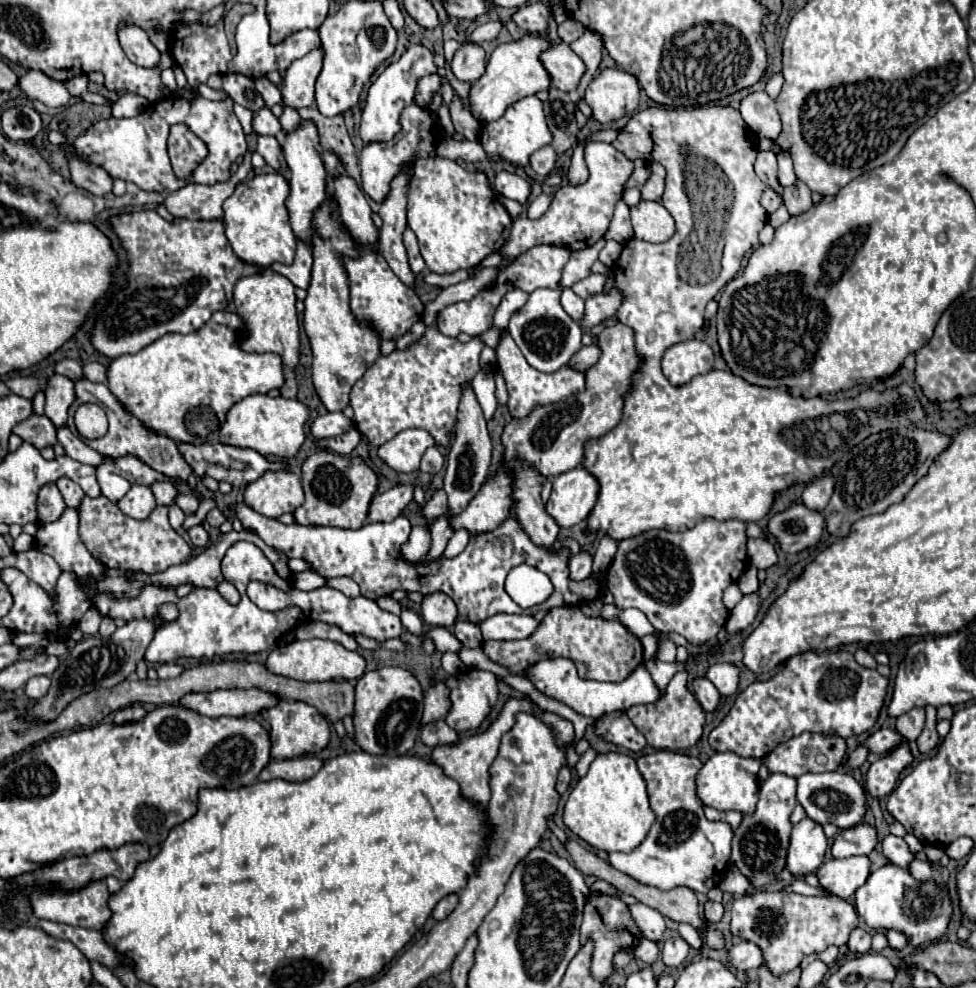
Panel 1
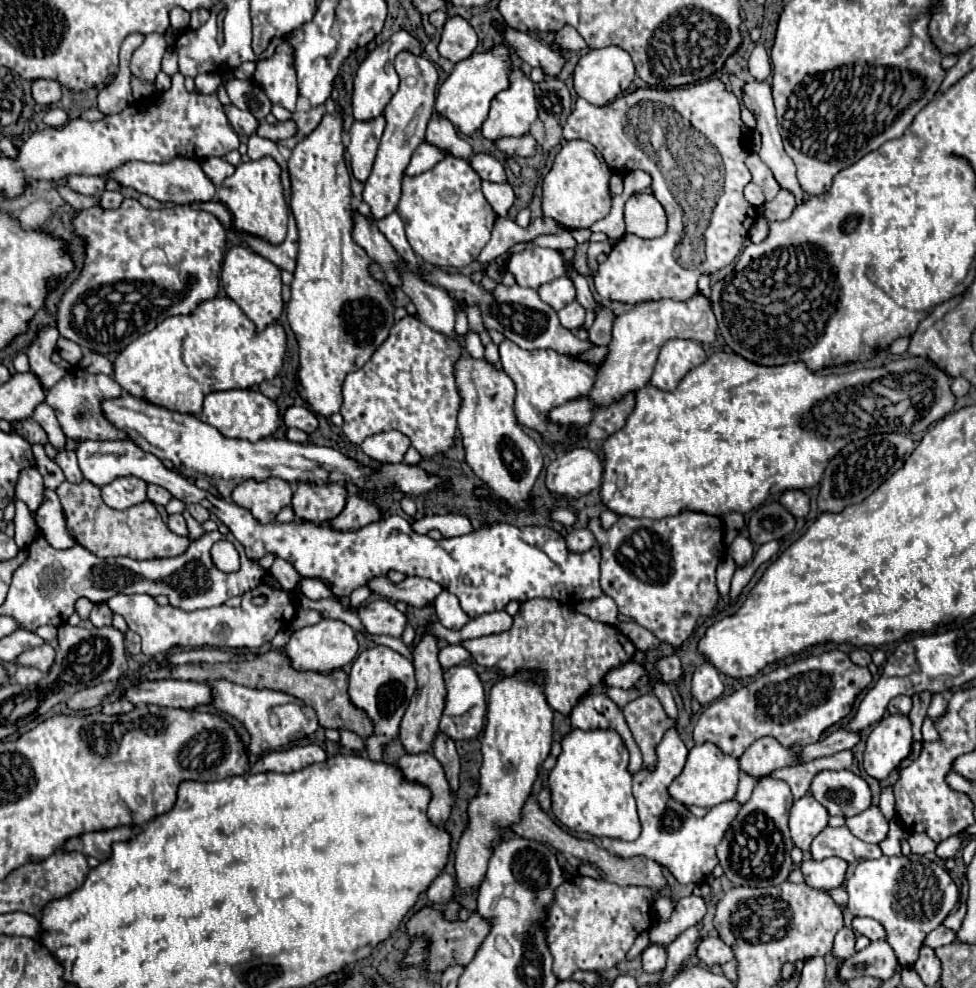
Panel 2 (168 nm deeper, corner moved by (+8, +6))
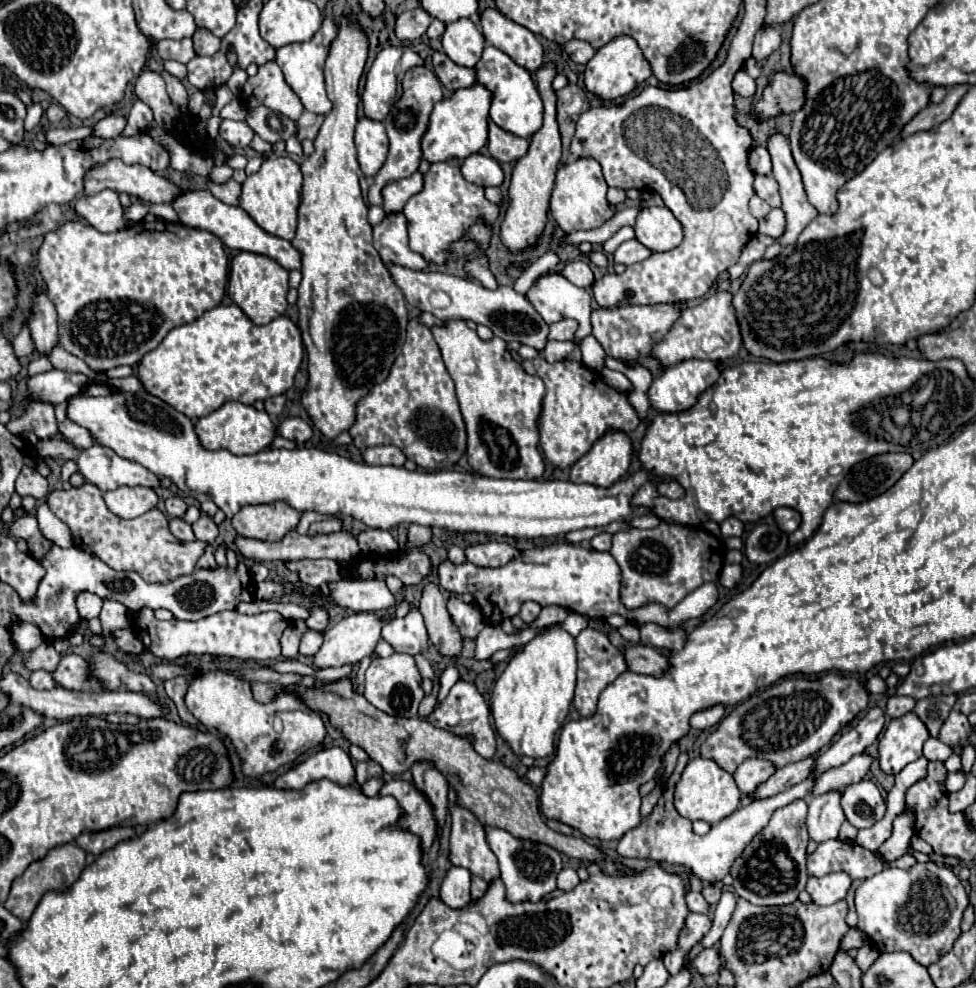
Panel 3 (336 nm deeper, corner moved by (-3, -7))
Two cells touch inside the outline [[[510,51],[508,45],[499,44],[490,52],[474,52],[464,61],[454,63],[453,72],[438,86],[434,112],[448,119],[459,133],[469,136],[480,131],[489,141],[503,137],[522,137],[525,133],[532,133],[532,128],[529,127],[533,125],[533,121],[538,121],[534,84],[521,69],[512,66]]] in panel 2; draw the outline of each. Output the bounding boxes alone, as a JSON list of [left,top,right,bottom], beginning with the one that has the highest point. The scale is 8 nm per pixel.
[[434,44,510,135],[480,67,538,141]]

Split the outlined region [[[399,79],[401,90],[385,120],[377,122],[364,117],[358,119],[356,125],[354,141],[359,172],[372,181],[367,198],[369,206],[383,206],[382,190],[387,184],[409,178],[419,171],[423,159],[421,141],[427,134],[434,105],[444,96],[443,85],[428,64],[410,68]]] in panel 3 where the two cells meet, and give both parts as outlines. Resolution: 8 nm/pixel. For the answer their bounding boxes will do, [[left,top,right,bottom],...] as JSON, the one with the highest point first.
[[367,64,444,206],[354,117,389,181]]

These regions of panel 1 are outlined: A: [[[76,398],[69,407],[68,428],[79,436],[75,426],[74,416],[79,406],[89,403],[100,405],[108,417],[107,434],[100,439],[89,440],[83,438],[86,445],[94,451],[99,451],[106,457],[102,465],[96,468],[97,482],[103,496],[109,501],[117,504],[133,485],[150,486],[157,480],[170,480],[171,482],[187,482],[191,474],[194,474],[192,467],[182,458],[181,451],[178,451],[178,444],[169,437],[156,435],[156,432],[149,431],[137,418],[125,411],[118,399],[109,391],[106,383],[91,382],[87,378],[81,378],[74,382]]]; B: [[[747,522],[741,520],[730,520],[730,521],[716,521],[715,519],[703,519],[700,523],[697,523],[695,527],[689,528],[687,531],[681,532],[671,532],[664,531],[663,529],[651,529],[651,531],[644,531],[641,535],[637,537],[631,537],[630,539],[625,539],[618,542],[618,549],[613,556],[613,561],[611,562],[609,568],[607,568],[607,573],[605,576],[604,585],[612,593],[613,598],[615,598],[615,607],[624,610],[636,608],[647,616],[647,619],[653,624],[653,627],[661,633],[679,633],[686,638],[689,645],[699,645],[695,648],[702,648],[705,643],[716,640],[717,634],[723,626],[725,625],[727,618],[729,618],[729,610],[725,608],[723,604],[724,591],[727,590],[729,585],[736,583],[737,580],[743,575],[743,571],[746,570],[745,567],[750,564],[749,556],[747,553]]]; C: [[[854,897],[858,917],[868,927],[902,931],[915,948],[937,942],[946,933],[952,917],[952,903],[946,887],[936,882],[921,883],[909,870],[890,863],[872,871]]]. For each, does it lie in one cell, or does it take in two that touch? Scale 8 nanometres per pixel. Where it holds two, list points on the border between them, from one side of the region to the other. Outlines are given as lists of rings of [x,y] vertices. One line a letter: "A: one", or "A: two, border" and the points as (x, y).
A: two, border (106, 458), (116, 458), (125, 455), (136, 456), (168, 479)
B: one
C: one

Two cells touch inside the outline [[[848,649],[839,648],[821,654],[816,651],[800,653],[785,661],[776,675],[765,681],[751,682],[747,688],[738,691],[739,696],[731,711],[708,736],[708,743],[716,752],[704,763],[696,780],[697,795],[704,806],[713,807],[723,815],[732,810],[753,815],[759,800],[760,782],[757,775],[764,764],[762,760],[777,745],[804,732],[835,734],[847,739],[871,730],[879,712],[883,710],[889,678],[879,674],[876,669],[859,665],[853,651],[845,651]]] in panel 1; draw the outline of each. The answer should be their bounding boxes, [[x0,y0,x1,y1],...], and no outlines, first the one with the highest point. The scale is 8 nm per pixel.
[[709,648,889,759],[697,752,762,815]]

